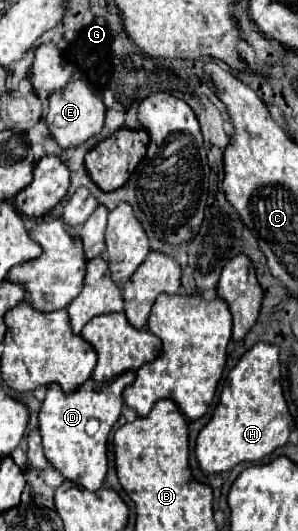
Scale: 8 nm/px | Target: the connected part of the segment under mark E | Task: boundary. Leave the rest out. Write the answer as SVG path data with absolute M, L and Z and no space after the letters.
M75 75L75 79L69 81L63 91L53 93L49 97L49 113L45 115L45 123L51 137L57 141L61 149L69 149L69 145L71 147L83 145L87 139L91 139L103 129L103 121L105 121L105 105L101 97L93 91L91 83L81 75Z

